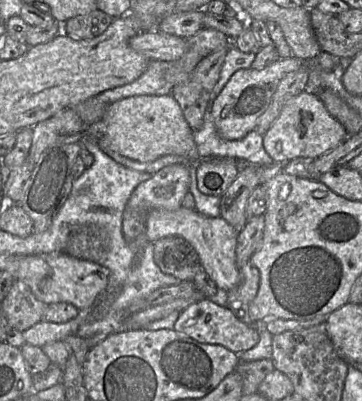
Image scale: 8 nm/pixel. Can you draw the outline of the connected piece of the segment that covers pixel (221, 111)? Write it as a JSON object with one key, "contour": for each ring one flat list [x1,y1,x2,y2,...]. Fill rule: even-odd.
{"contour":[[291,56,278,59,262,70,248,68,235,72,210,105,218,134,226,140,239,140,255,130,257,120,268,107,279,82,289,73,298,70,305,62]]}

